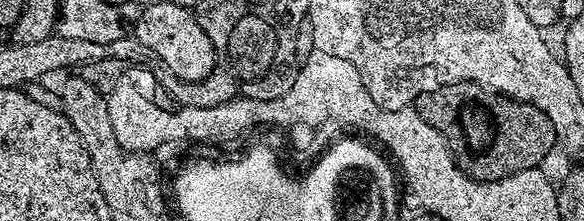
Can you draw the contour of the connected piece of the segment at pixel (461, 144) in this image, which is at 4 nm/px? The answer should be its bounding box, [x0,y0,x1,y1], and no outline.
[413,83,557,173]

